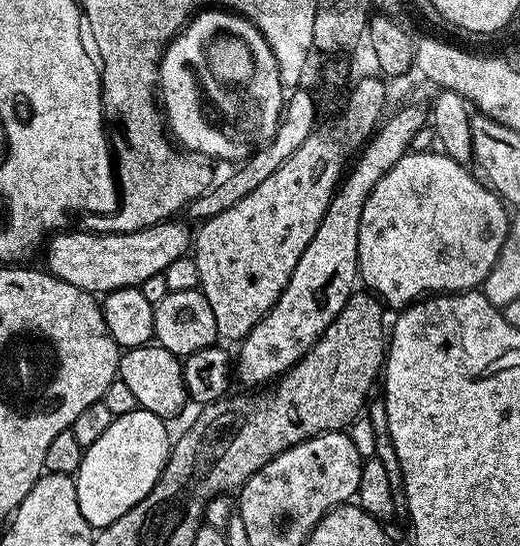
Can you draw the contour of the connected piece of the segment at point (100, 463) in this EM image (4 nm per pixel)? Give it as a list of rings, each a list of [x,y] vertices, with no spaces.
[[[136,407],[114,418],[105,435],[101,435],[97,443],[83,451],[83,462],[74,478],[81,515],[85,515],[92,530],[101,530],[109,523],[121,519],[125,511],[141,503],[141,499],[153,491],[167,462],[169,451],[165,445],[163,448],[163,442],[167,439],[167,425],[164,418]]]

